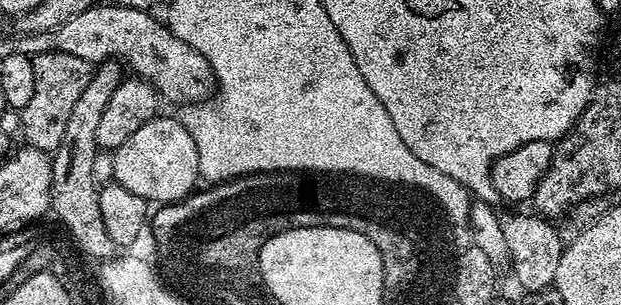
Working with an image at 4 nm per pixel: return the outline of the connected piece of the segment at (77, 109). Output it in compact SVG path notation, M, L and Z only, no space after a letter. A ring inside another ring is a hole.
M113 57L93 68L84 93L80 93L80 98L72 108L68 125L64 128L64 137L53 151L50 164L52 214L65 220L77 243L91 248L94 255L105 257L111 256L116 248L112 237L108 237L108 229L104 229L104 221L100 218L99 184L95 183L92 177L92 165L96 162L100 150L96 141L96 129L100 126L100 116L104 114L112 93L116 93L116 89L122 84L124 72L121 66L123 67L123 64Z

